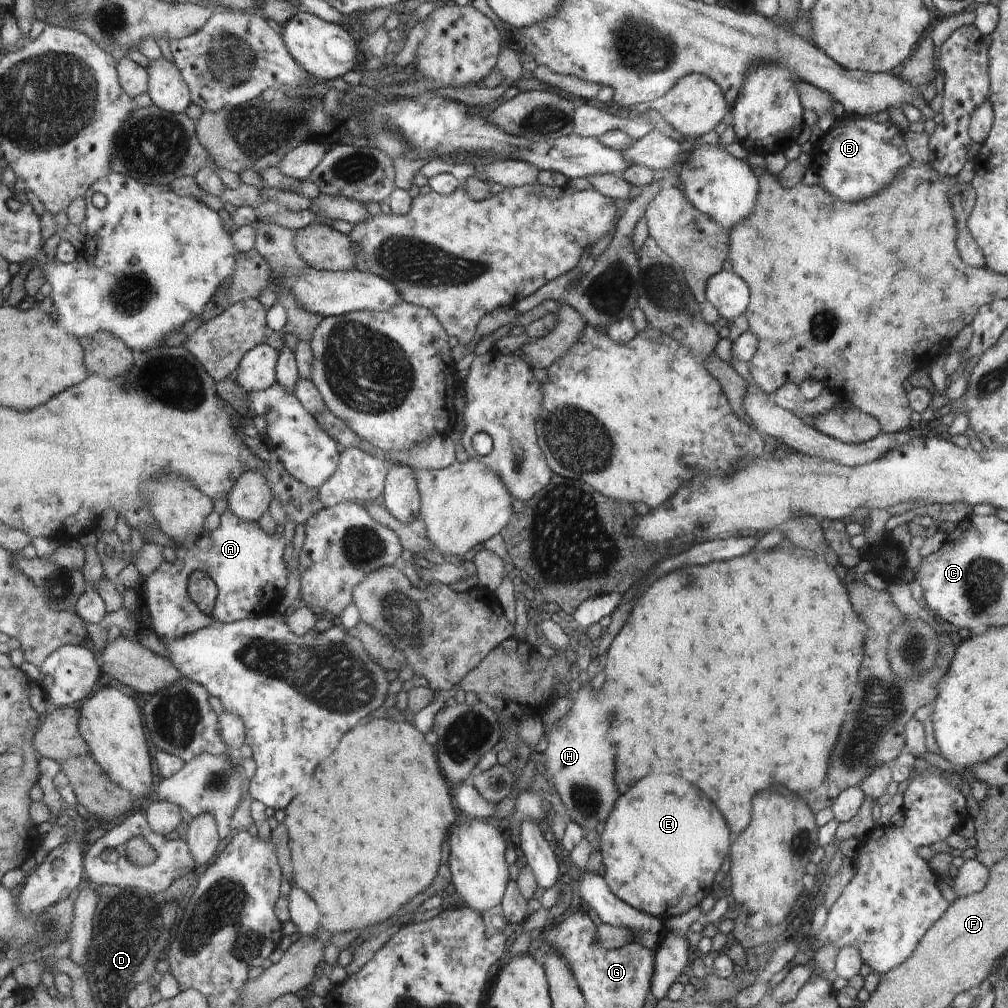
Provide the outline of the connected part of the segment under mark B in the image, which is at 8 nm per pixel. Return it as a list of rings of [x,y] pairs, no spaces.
[[[861,117],[857,120],[844,118],[836,122],[826,139],[825,148],[815,150],[814,168],[820,177],[820,185],[835,198],[848,203],[879,194],[914,163],[899,128],[890,121],[879,124]]]

